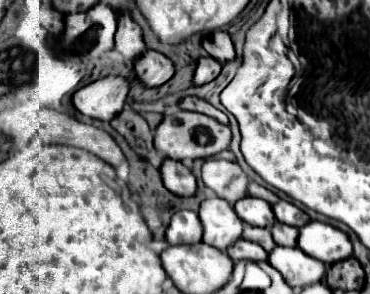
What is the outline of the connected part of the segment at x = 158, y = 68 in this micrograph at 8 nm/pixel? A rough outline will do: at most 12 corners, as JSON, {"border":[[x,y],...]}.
{"border":[[146,50],[134,64],[144,88],[156,88],[174,74],[160,52]]}

